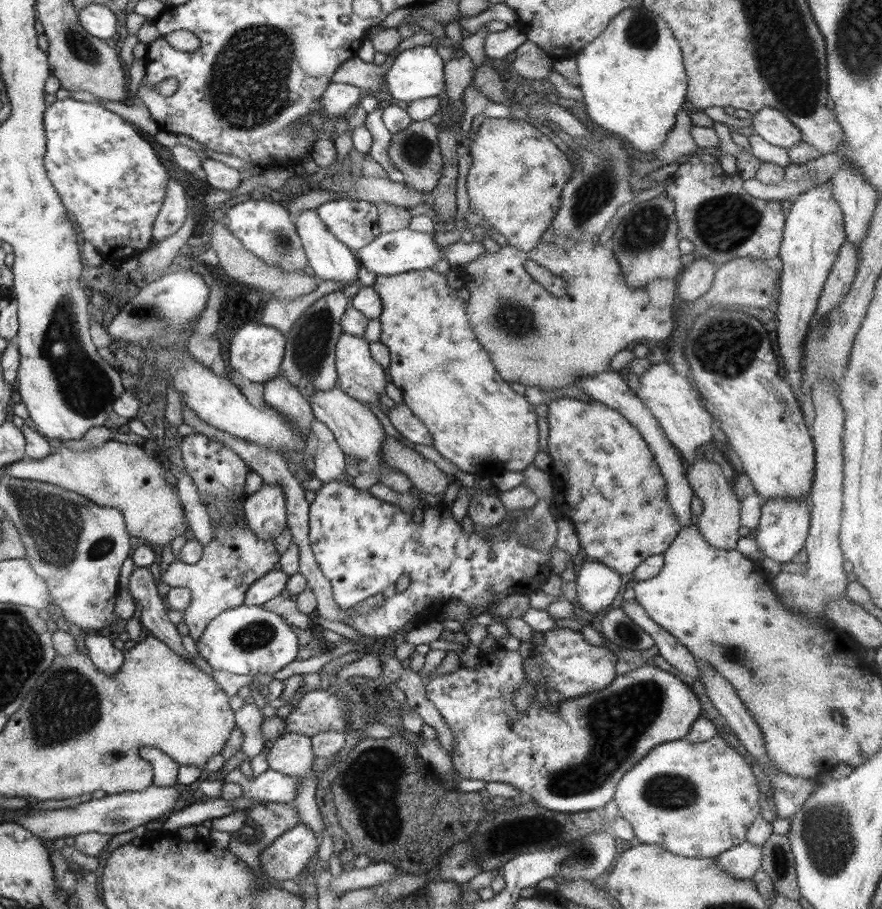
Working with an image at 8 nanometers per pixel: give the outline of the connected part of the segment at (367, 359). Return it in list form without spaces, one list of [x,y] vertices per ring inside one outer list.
[[[341,333],[335,344],[334,365],[336,368],[337,388],[345,392],[349,398],[361,402],[368,409],[379,406],[379,394],[383,394],[387,374],[369,355],[368,342],[365,339]]]

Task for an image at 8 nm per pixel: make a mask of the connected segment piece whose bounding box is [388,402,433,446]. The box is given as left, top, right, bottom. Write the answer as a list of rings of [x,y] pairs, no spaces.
[[[403,402],[395,403],[395,406],[389,409],[388,419],[393,428],[411,444],[425,444],[425,446],[433,444],[433,438],[427,432],[427,428],[417,420],[417,416]]]

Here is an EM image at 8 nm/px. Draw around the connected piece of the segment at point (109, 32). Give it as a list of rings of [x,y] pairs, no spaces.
[[[89,4],[78,11],[80,26],[94,38],[109,41],[115,35],[115,15],[103,4]]]

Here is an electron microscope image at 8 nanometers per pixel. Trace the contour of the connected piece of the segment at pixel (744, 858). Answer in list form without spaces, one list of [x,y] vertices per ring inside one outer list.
[[[745,841],[717,855],[715,865],[735,879],[752,880],[755,870],[760,868],[761,850],[762,847]]]

